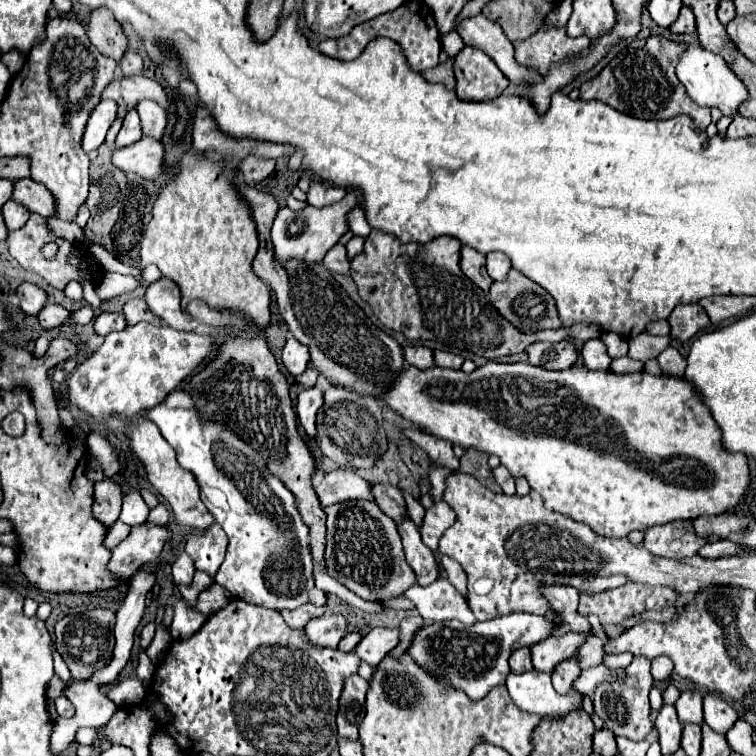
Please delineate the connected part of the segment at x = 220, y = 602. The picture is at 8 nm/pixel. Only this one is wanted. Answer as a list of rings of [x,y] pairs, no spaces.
[[[212,585],[210,589],[206,589],[198,597],[198,601],[194,605],[194,609],[200,611],[200,613],[204,613],[204,615],[210,615],[214,611],[220,611],[222,607],[224,607],[224,589],[220,585]]]

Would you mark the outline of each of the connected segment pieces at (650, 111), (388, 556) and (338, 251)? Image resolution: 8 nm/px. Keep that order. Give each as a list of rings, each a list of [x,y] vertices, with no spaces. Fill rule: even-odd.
[[[664,37],[634,39],[602,69],[598,77],[586,81],[580,87],[580,97],[584,101],[588,99],[602,101],[614,107],[616,111],[622,111],[638,119],[672,119],[676,115],[686,113],[700,129],[706,129],[710,125],[710,109],[692,103],[692,99],[688,99],[684,85],[678,81],[674,73],[674,67],[684,49],[686,45],[668,41]]]
[[[344,501],[326,509],[326,571],[352,593],[366,601],[390,599],[402,595],[416,583],[414,571],[408,567],[402,551],[402,539],[396,523],[380,511],[374,501]]]
[[[334,245],[326,257],[324,257],[324,267],[334,271],[334,273],[348,273],[350,271],[350,261],[346,259],[346,247],[344,245]]]

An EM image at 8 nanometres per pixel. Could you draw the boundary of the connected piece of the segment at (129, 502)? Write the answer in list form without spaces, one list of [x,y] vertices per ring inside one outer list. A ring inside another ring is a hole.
[[[130,491],[124,495],[122,499],[122,511],[120,511],[120,521],[130,525],[130,527],[136,527],[140,523],[146,523],[148,519],[148,505],[144,503],[142,495],[138,491]]]

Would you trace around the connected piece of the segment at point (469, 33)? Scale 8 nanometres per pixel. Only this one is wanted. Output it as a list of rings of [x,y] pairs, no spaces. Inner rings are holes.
[[[482,13],[462,19],[456,27],[456,33],[462,37],[464,45],[482,49],[512,85],[542,81],[534,69],[530,71],[528,67],[522,67],[514,61],[514,45],[508,41],[502,27],[486,19]]]

